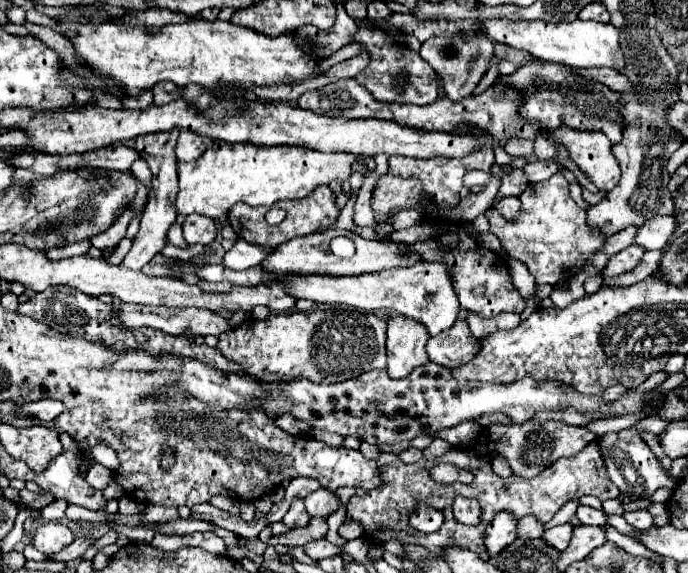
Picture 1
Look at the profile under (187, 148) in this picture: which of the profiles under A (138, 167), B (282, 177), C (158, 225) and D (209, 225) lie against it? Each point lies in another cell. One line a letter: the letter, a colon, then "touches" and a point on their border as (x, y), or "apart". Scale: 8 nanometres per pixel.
A: apart
B: touches (199, 156)
C: touches (174, 146)
D: apart

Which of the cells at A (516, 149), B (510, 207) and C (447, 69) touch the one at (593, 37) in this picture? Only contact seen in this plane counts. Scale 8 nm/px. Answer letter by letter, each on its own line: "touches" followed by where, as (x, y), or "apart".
A: apart
B: apart
C: touches (486, 34)

